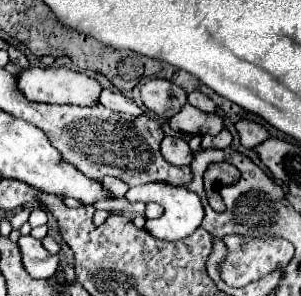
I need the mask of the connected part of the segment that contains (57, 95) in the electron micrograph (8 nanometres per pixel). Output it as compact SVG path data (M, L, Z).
M30 67L22 75L18 75L18 89L30 99L40 103L58 103L58 105L80 105L94 107L98 105L98 97L102 93L102 85L84 75L66 67Z

